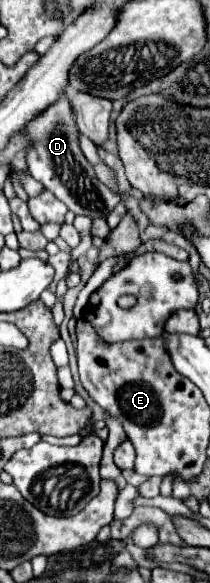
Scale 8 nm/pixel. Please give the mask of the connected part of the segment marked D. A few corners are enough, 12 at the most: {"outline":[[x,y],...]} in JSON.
{"outline":[[66,95],[28,123],[30,175],[72,213],[106,217],[120,195],[78,147]]}

